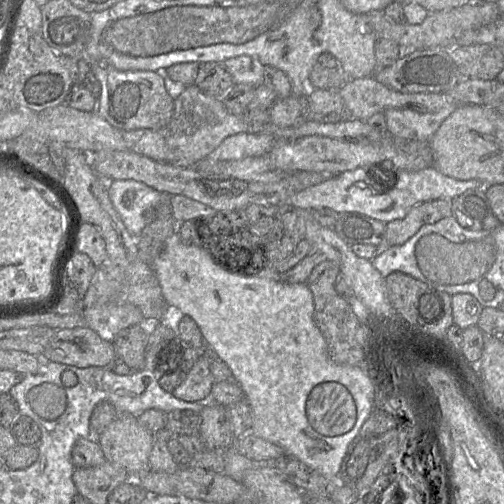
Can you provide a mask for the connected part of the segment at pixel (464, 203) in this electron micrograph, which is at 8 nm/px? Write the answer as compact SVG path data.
M484 188L468 189L451 199L452 214L470 230L492 231L501 223L492 211Z

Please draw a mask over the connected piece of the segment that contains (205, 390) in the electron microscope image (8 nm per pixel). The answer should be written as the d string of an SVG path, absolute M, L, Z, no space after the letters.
M200 356L188 372L185 380L177 386L172 394L187 402L207 402L214 379L207 360Z

